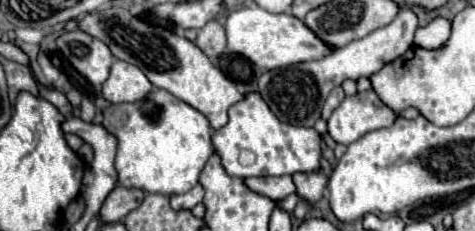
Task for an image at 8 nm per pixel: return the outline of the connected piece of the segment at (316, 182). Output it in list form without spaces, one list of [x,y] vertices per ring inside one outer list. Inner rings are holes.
[[[322,159],[322,171],[314,171],[314,175],[292,175],[298,195],[304,197],[308,203],[316,203],[318,199],[322,199],[324,189],[326,189],[326,175],[330,175],[330,171],[334,169],[334,165],[326,159]]]

